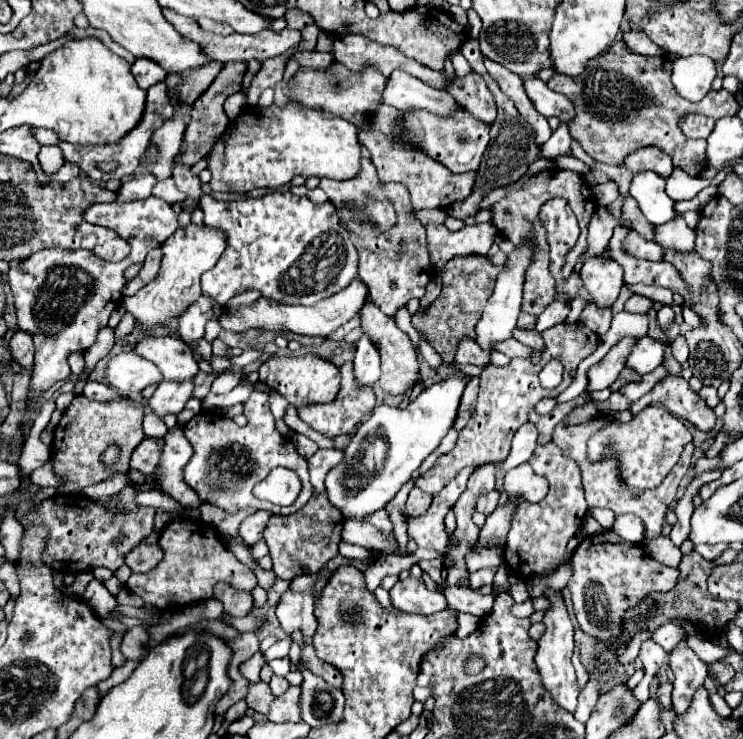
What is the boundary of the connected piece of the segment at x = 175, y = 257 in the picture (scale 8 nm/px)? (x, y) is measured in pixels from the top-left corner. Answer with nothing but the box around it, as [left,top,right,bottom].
[124,224,226,332]

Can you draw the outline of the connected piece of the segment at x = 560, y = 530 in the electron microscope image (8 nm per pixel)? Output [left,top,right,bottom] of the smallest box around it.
[504,442,586,580]

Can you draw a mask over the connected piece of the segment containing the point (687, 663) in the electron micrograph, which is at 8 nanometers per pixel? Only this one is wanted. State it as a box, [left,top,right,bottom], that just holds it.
[668,642,708,714]

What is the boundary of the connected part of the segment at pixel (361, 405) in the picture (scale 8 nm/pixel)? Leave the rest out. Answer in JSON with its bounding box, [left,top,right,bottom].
[298,362,376,438]

